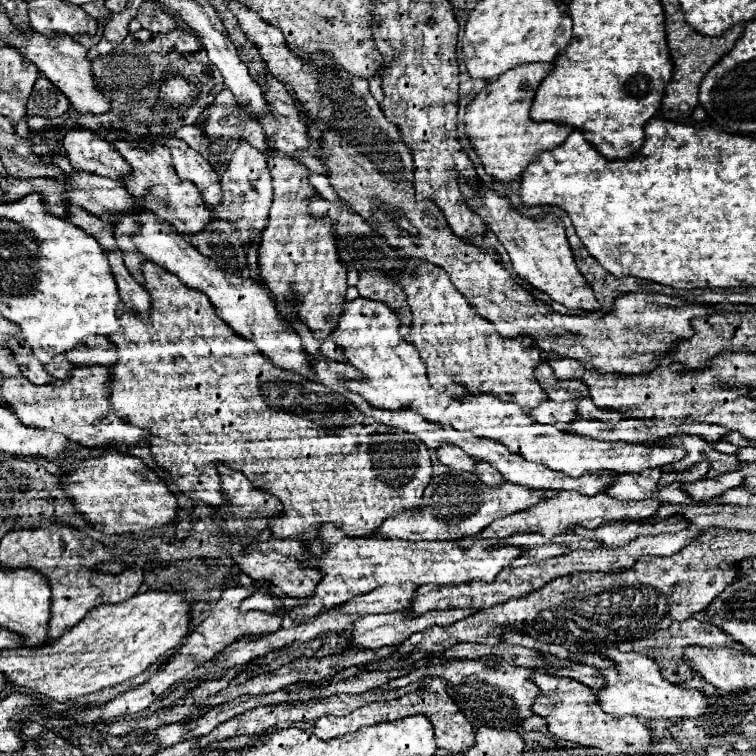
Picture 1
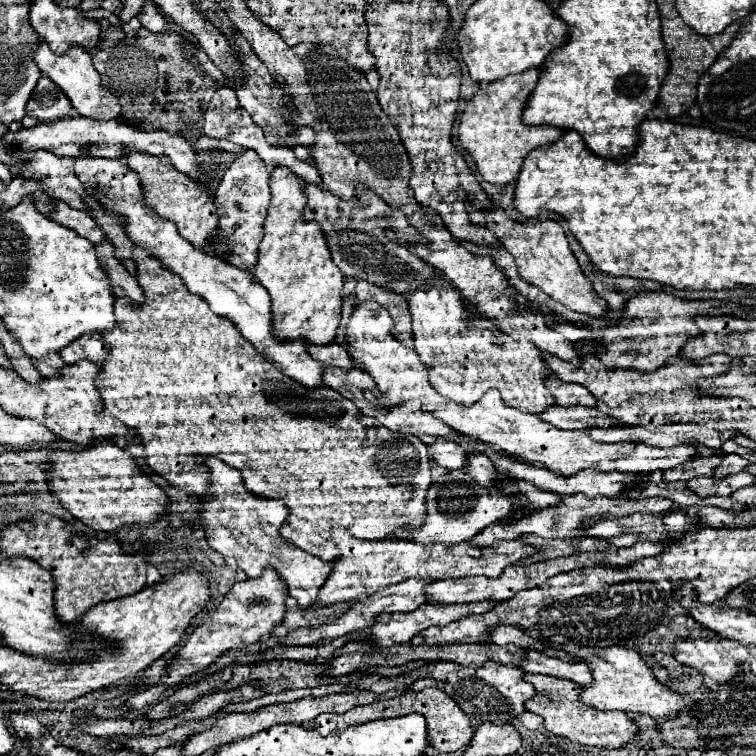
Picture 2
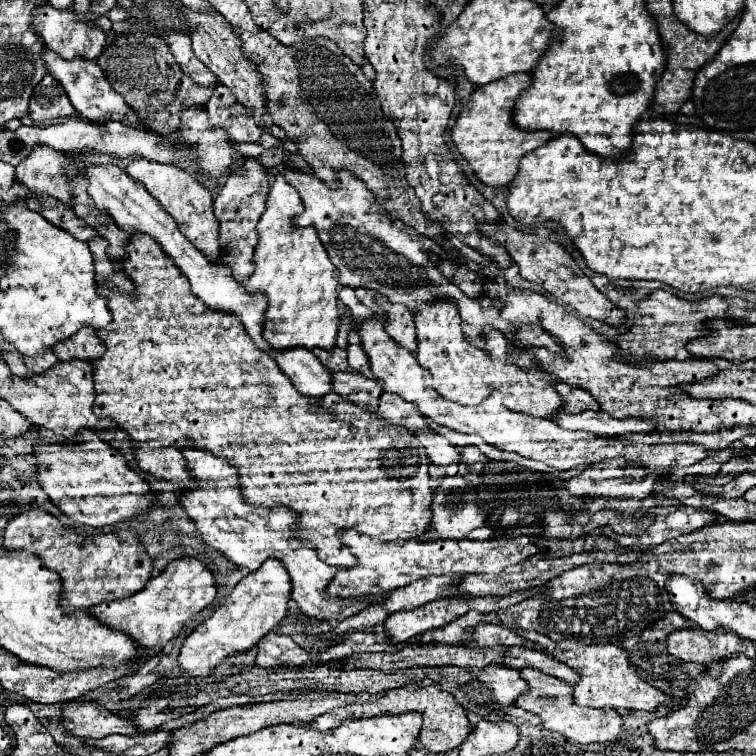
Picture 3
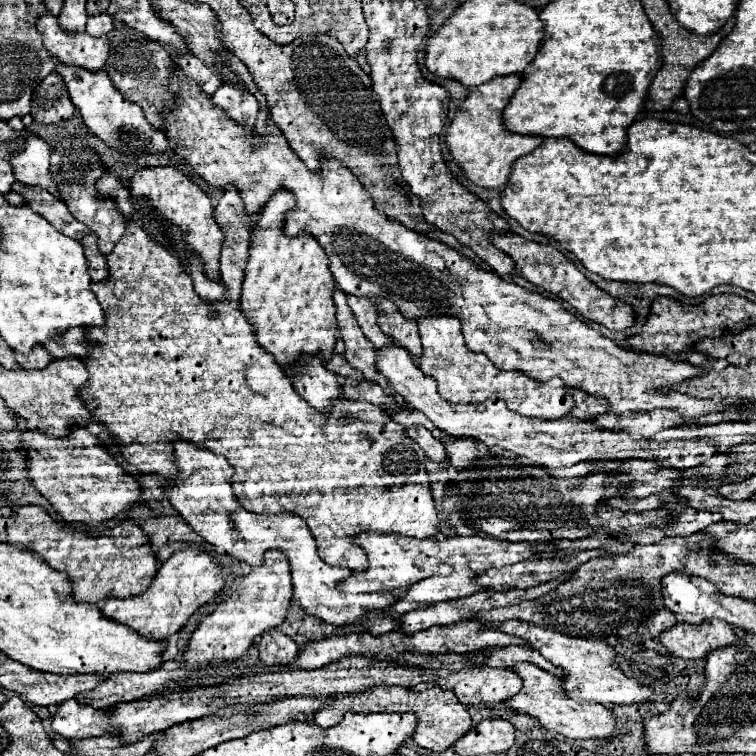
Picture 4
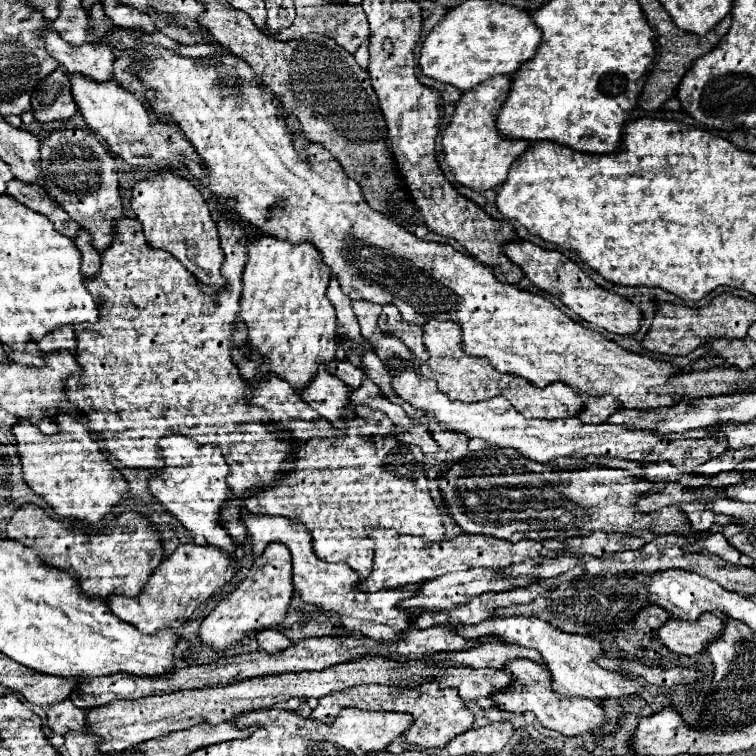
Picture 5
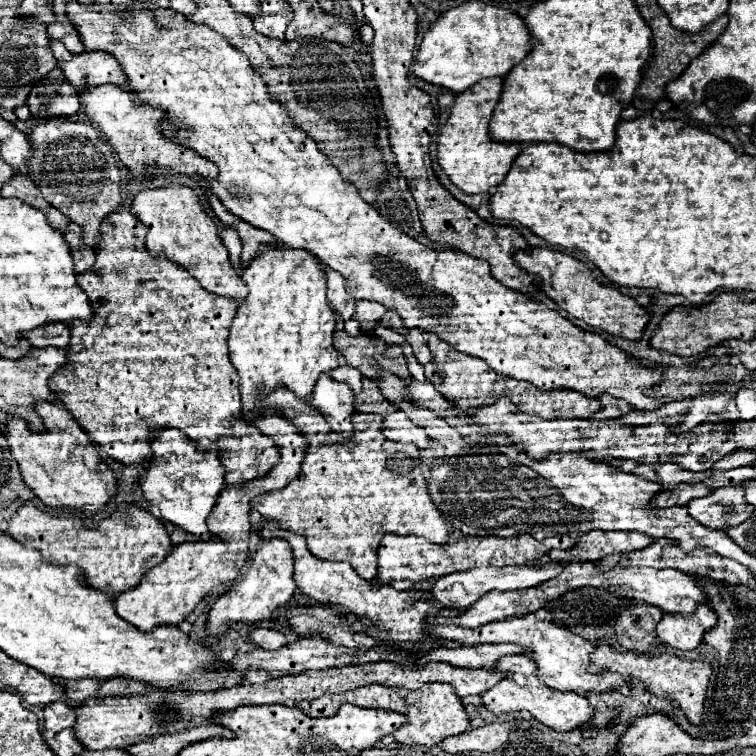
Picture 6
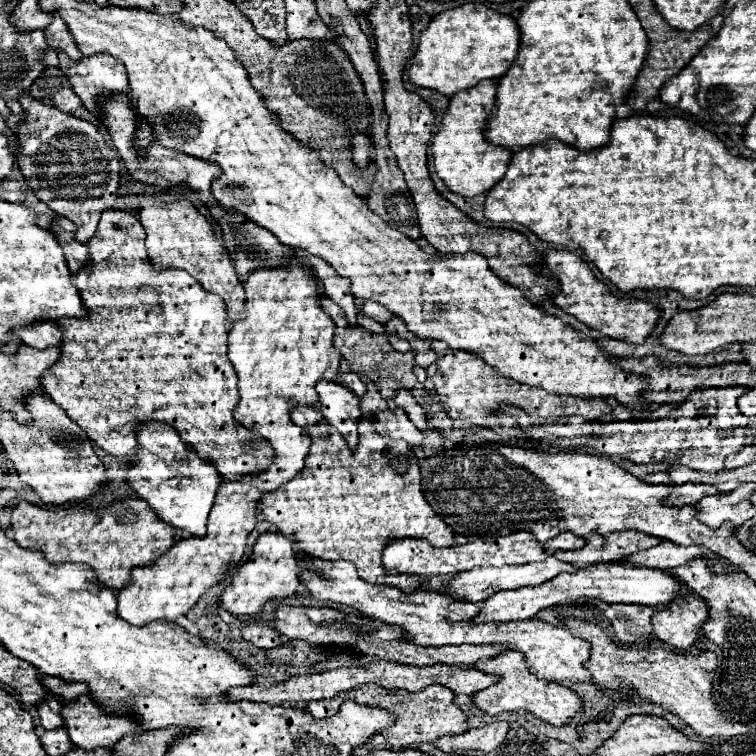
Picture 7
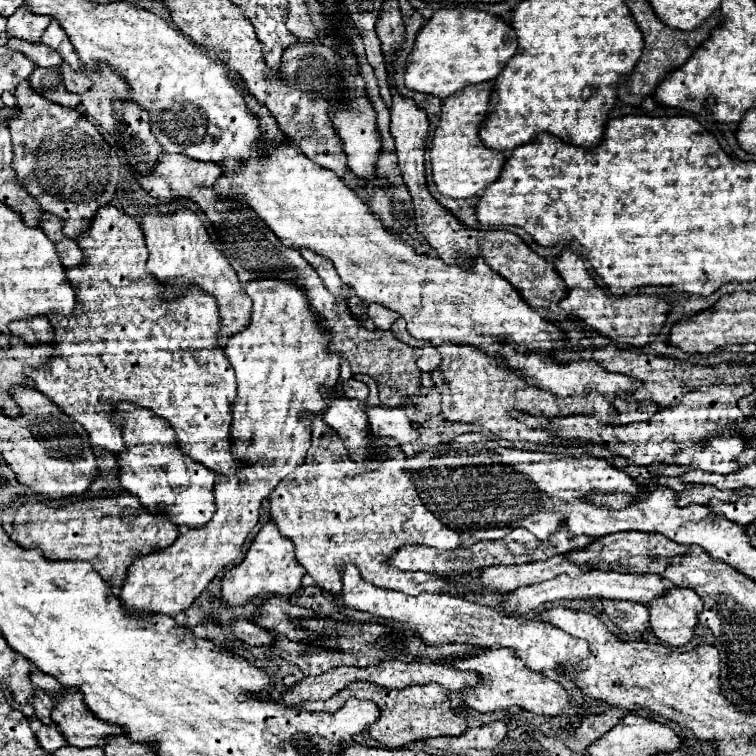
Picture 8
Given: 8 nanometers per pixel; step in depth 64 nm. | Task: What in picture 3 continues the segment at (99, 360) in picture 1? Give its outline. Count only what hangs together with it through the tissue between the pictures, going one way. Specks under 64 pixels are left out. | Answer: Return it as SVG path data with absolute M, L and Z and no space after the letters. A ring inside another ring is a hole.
M80 328L76 334L72 334L68 340L56 342L52 346L58 360L72 360L72 358L84 358L84 360L96 360L98 354L104 354L102 342L96 338L96 332L92 328Z

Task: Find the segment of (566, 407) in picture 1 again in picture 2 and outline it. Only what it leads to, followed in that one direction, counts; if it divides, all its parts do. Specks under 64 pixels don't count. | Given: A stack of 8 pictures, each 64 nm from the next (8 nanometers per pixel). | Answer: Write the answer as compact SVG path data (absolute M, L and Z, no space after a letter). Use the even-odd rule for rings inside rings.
M550 406L544 416L540 414L542 420L550 422L552 426L564 428L564 430L584 430L584 428L614 428L622 426L618 420L612 420L610 416L594 410L594 408L582 408L582 406Z

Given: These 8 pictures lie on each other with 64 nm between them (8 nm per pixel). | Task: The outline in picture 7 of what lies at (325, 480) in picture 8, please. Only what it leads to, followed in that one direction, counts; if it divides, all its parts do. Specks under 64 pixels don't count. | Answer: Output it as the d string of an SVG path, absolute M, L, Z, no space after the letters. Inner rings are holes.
M294 406L291 418L308 432L310 451L304 470L294 480L268 492L268 496L260 500L262 516L274 524L278 532L290 536L296 548L310 558L350 560L366 582L416 592L420 582L424 582L418 576L384 572L382 550L388 546L388 540L422 538L438 548L454 546L452 528L434 514L420 490L418 458L372 454L372 462L364 464L358 462L356 454L350 452L347 442L335 427L327 424L320 411L309 406Z

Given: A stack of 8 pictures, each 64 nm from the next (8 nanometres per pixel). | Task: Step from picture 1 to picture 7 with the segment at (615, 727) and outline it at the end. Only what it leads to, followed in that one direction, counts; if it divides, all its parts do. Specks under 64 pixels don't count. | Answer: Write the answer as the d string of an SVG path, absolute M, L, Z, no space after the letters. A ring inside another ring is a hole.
M504 650L498 656L492 658L482 658L476 664L472 664L472 668L478 668L480 672L486 674L496 674L498 682L486 690L480 690L476 694L472 694L472 700L476 704L476 708L480 708L482 712L488 714L498 714L498 712L506 712L506 710L528 710L538 718L548 720L554 726L564 726L568 722L570 716L574 716L576 712L582 710L582 700L576 692L572 692L566 686L560 684L552 684L546 680L538 680L528 666L524 664L524 658L520 652L516 650Z

